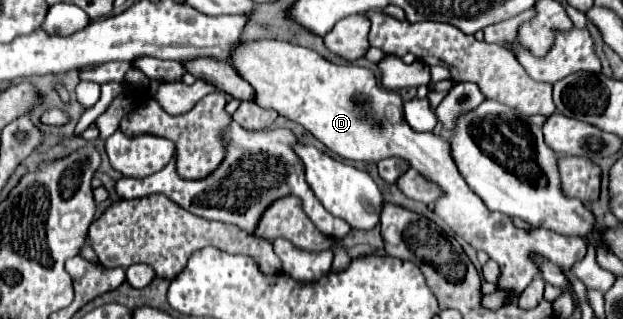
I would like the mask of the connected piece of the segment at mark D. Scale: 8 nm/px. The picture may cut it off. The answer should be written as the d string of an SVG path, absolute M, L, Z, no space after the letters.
M253 41L237 45L233 63L245 81L257 91L257 105L273 109L279 115L297 121L313 133L333 153L375 163L387 157L405 159L411 169L441 189L433 213L441 217L461 239L477 251L485 251L501 267L499 287L521 293L533 277L541 273L533 255L539 255L561 269L571 269L587 253L587 243L577 237L557 235L549 229L519 229L507 215L489 211L461 177L451 155L451 145L433 131L419 133L403 117L403 99L381 87L373 71L357 65L337 65L323 59L317 51L287 41Z

